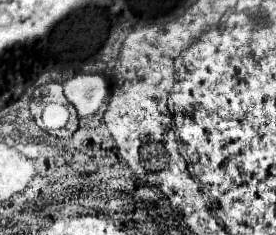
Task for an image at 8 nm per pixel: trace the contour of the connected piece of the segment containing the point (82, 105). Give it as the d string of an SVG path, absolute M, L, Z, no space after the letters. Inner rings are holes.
M76 74L64 82L64 94L80 118L92 116L106 102L110 82L100 74Z

